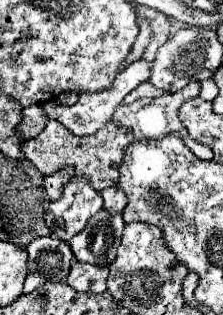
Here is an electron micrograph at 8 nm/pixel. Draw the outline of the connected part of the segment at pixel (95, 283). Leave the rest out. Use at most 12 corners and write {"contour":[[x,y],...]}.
{"contour":[[73,263],[67,285],[79,293],[103,293],[107,267]]}

